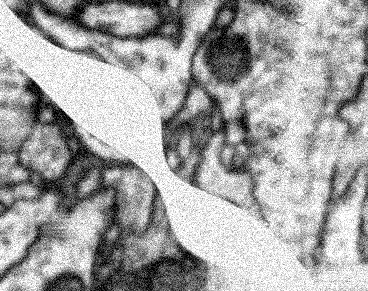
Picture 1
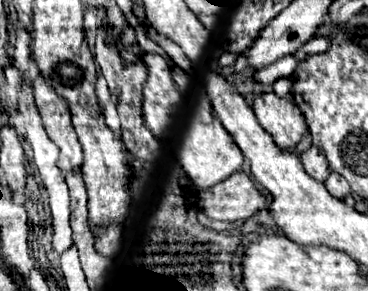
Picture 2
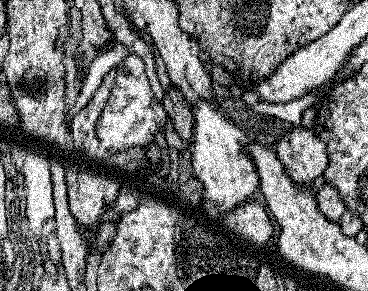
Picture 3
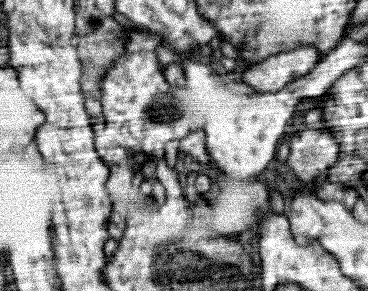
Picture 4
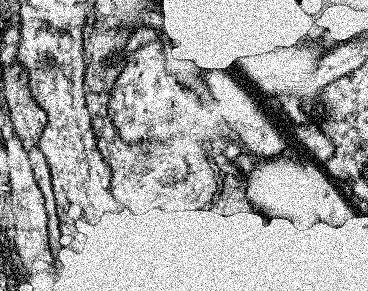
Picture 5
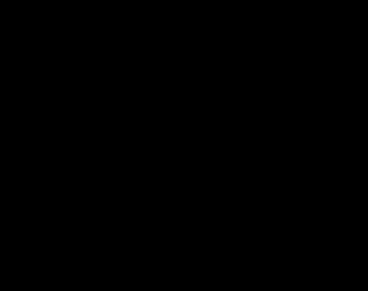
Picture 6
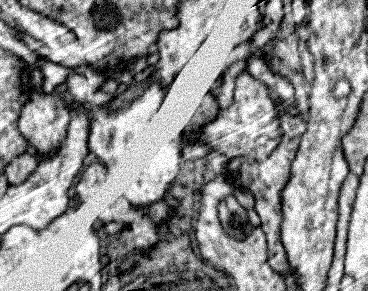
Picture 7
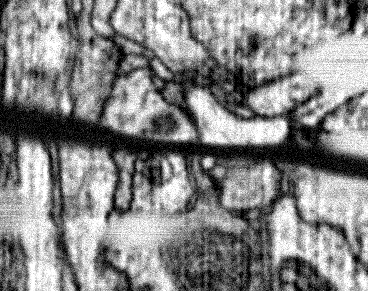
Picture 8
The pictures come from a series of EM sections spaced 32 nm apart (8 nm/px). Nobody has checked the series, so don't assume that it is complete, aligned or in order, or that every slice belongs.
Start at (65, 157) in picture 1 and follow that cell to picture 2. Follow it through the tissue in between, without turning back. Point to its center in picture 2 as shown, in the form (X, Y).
(283, 119)

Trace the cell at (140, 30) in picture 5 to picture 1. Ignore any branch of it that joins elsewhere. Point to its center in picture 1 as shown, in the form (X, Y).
(156, 71)

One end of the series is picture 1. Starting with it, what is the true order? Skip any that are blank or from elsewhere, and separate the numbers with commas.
1, 4, 8, 5, 7, 3, 2

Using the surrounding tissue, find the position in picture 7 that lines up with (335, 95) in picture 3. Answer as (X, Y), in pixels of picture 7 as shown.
(11, 60)

